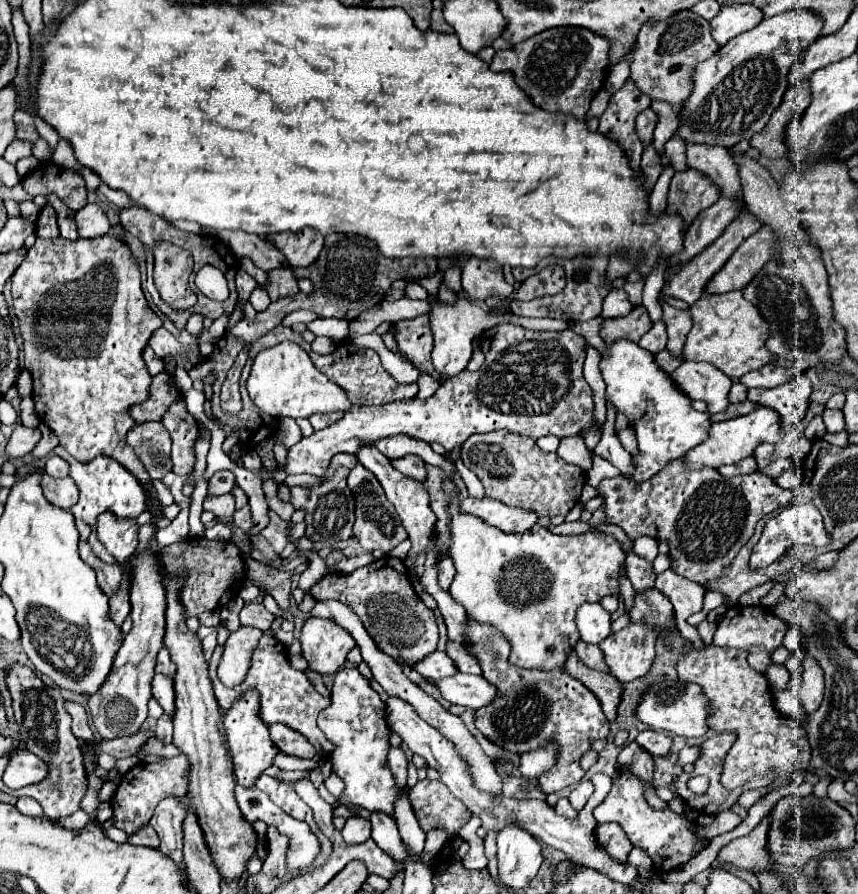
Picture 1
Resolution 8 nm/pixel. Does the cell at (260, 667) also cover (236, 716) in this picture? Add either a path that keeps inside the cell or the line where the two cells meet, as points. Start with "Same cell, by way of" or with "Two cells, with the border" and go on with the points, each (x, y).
Two cells, with the border (223, 711), (230, 709), (232, 702), (238, 699), (247, 689), (255, 688), (260, 693), (260, 716), (270, 726)

